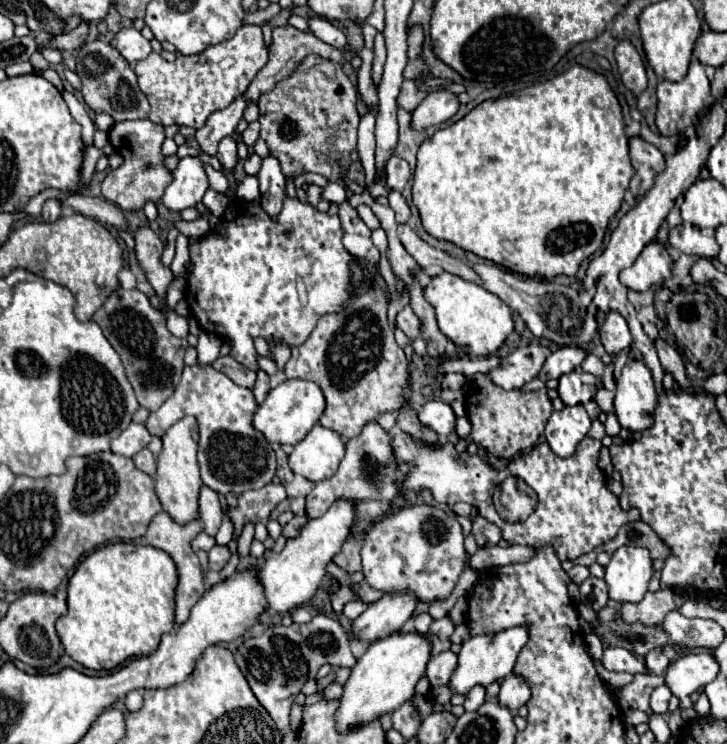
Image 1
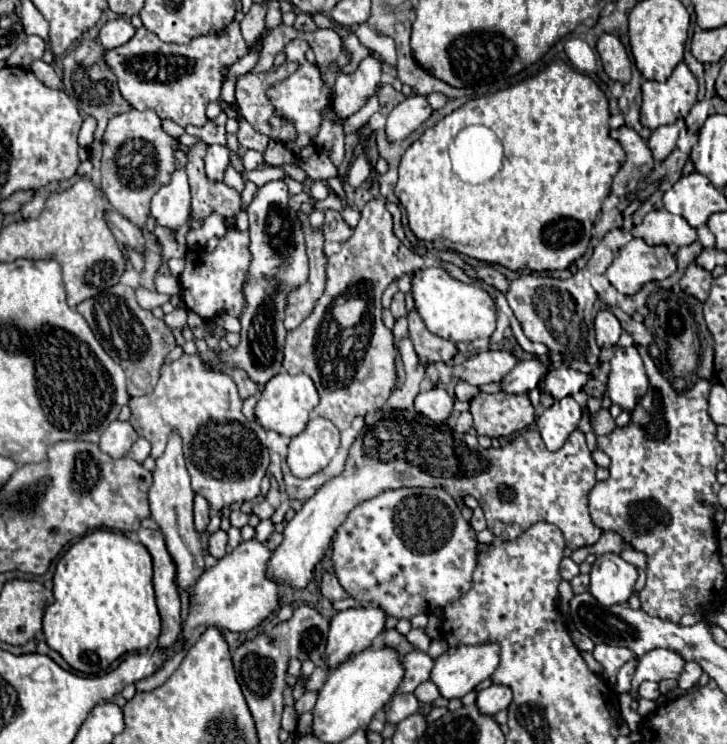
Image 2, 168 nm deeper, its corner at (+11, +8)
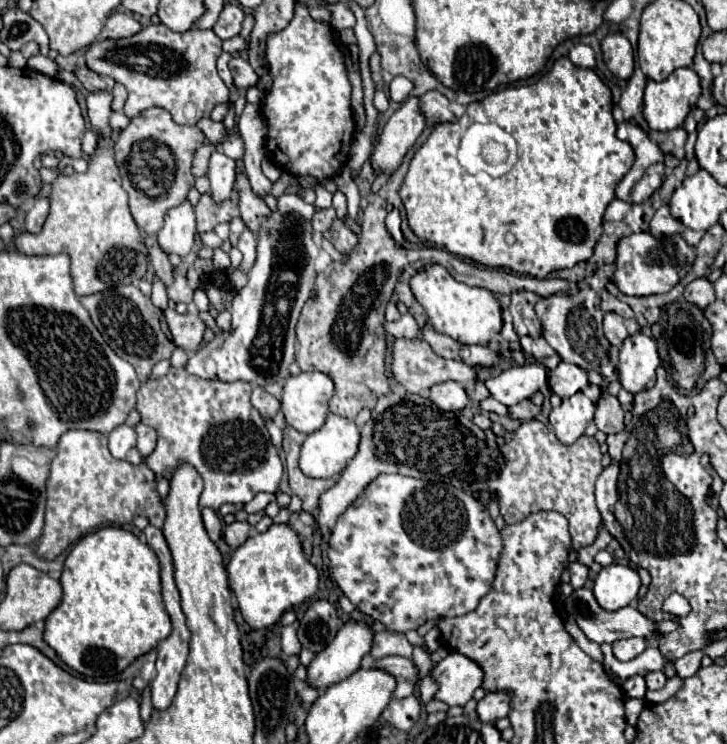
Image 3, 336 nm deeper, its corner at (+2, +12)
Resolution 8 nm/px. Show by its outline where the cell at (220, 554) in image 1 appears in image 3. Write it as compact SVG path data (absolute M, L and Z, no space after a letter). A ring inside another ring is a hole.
M233 522L233 524L229 524L229 526L225 528L223 540L227 542L227 546L229 546L231 550L235 550L235 548L239 548L239 546L247 540L249 528L251 528L251 526L249 526L247 522Z

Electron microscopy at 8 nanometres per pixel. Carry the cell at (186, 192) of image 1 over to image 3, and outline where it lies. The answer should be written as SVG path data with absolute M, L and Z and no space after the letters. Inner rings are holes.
M189 200L171 208L165 214L165 224L157 232L159 244L165 252L187 256L195 238L195 210Z

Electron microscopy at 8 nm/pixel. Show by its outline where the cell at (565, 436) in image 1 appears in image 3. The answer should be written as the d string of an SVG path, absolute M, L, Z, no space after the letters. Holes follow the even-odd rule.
M577 392L571 398L565 398L561 406L553 408L549 414L549 424L563 444L573 444L593 420L595 404L583 394Z

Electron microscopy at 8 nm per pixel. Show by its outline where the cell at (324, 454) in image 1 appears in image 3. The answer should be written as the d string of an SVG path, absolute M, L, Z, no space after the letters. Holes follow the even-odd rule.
M329 412L325 424L317 432L309 434L307 440L303 442L301 456L299 456L299 468L309 478L331 478L339 474L345 468L345 464L355 456L357 444L359 444L359 430L355 422Z

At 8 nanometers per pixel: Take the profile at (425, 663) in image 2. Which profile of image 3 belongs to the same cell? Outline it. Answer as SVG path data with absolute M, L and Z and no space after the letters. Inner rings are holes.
M387 656L377 660L377 668L385 668L385 672L393 674L397 678L397 688L393 692L395 698L405 698L415 694L417 682L419 682L419 668L413 664L411 658L403 656Z

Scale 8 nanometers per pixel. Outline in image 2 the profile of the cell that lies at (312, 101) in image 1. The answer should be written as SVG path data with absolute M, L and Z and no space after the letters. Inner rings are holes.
M284 62L278 68L272 68L262 74L242 74L236 78L236 102L240 106L240 114L248 120L248 124L268 138L274 140L292 140L296 130L290 122L274 116L274 108L266 96L266 90L272 84L288 78L296 70L294 62Z

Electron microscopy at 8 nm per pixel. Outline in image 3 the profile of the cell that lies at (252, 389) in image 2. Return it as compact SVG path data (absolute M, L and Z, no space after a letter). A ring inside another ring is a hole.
M253 388L253 396L251 396L253 406L261 412L263 418L273 418L279 412L279 400L275 396L271 396L267 390L263 388Z

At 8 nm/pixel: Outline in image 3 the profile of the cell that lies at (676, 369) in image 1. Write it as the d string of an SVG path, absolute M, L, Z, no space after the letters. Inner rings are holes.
M607 290L601 294L601 310L603 310L603 312L615 312L615 314L627 318L627 320L629 320L629 318L635 318L633 310L631 310L627 304L623 304L621 300L617 300L615 296L611 296Z

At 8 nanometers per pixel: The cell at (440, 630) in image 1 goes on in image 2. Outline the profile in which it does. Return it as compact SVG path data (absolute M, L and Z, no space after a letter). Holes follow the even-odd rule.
M410 630L406 638L408 638L408 642L410 642L416 650L420 650L420 652L428 652L430 638L426 636L426 632L424 632L424 630Z

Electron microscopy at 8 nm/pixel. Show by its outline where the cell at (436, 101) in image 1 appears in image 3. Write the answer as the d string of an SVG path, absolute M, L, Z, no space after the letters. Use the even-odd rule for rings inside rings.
M417 96L407 98L399 110L387 120L379 144L373 150L371 164L375 172L395 172L405 152L415 144L423 132L427 118L421 112L421 100Z

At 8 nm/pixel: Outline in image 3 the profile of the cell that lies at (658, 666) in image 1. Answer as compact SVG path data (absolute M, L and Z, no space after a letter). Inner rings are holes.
M631 676L631 678L627 678L621 688L623 688L625 696L629 696L629 698L645 698L645 692L647 692L643 676Z

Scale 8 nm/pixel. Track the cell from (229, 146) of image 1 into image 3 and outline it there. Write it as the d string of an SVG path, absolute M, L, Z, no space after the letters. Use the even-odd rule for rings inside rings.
M213 152L209 160L209 182L211 194L217 202L229 198L235 184L235 160L221 152Z

